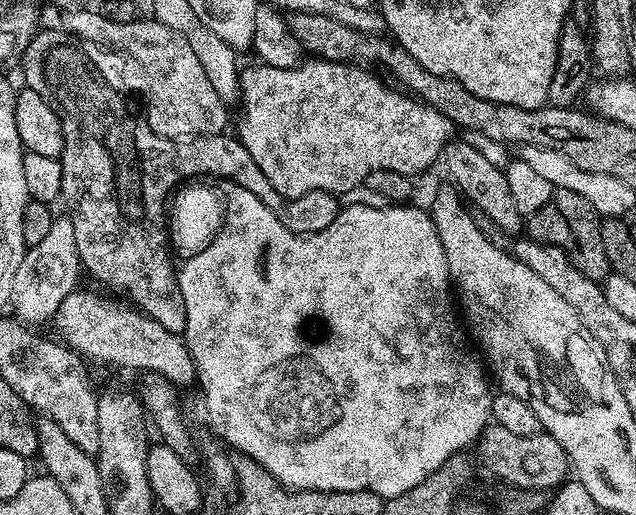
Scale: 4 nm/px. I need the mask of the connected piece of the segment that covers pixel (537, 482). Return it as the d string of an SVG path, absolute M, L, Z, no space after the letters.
M489 424L479 435L477 451L479 462L495 478L515 486L516 491L537 490L551 492L563 485L569 474L569 463L565 448L553 440L553 436L546 432L516 436L506 428Z

